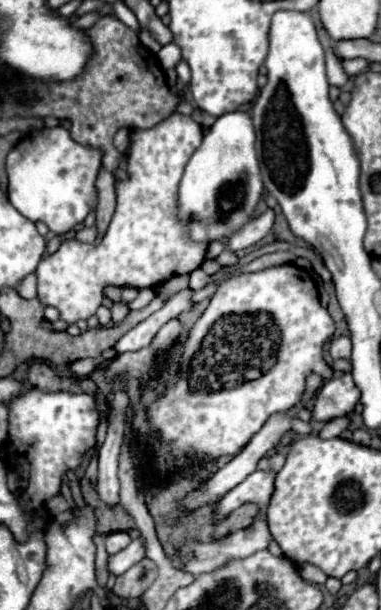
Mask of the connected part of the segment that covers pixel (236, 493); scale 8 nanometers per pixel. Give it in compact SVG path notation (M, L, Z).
M255 471L243 483L233 487L225 499L221 499L215 507L215 521L223 521L231 511L241 507L243 503L255 503L259 507L267 505L273 495L275 473L271 471Z

